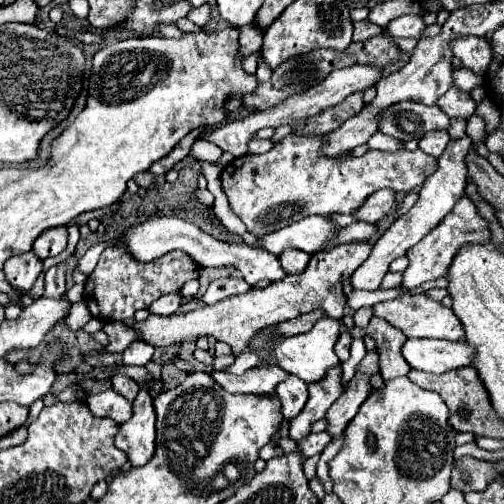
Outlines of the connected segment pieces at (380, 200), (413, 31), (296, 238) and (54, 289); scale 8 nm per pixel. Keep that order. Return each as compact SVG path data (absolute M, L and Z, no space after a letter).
M375 191L373 195L369 195L365 199L365 203L361 203L359 209L355 209L351 215L357 221L365 221L365 223L377 223L383 217L391 215L395 211L395 193L393 191Z
M403 15L403 17L393 19L387 25L387 31L393 37L413 37L413 39L419 39L423 29L425 29L425 23L423 23L421 15Z
M313 215L293 225L287 225L281 231L257 237L257 245L273 255L281 255L285 249L301 249L305 253L315 253L327 239L331 239L335 231L337 225L333 225L325 215Z
M65 261L49 267L49 271L45 273L45 291L43 291L43 297L59 299L59 297L65 295L65 269L67 269Z

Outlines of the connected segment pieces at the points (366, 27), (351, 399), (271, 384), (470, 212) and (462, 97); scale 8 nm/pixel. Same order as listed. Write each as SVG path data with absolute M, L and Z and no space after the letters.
M363 19L363 21L355 21L353 23L355 31L353 31L353 41L365 41L369 37L375 37L381 33L381 27L371 23L369 19Z
M371 351L363 357L363 361L357 367L355 377L349 381L349 389L345 389L345 393L331 405L331 409L325 415L327 421L327 433L337 439L343 435L347 423L357 415L361 403L367 399L371 385L369 379L373 373L379 371L377 365L377 353Z
M279 365L269 367L253 367L245 371L243 375L229 375L229 373L211 373L213 379L229 393L265 393L271 395L275 387L289 377L287 371L283 371Z
M463 197L455 207L453 211L447 215L447 219L443 219L443 223L439 223L439 227L435 227L435 231L431 231L429 235L425 235L415 247L411 247L407 251L407 257L409 257L409 267L405 269L405 277L403 277L403 285L405 287L417 287L425 281L431 281L431 279L439 279L445 275L447 267L451 265L455 253L459 251L459 247L463 243L485 243L491 239L491 233L489 233L489 227L487 227L487 221L481 219L477 215L477 209L475 205L471 203L471 199Z
M451 87L437 103L449 117L471 117L475 113L475 103L469 93L459 91L457 87Z

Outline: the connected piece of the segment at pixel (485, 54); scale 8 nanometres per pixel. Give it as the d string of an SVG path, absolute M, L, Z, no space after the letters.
M459 37L451 45L453 55L463 61L463 67L483 75L493 59L491 45L483 37Z

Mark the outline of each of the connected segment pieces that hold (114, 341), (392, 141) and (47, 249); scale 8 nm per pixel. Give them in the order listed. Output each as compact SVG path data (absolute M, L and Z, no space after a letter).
M109 323L109 325L103 325L103 331L109 337L109 345L99 354L121 353L127 347L127 343L133 343L139 337L139 333L127 323Z
M375 133L369 141L367 141L367 147L369 149L377 149L377 151L383 151L383 153L389 153L389 151L399 151L403 149L403 141L395 139L395 137L387 137L383 133Z
M55 227L51 231L43 231L33 243L33 251L39 259L55 257L67 247L67 229L65 227Z

